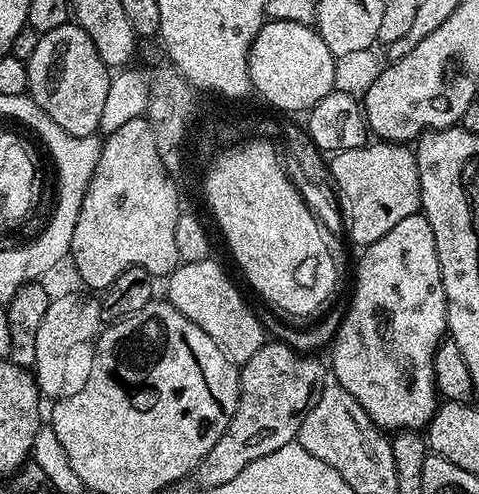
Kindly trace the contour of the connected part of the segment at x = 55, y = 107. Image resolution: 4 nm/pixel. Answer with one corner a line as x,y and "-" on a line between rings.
71,21
60,25
60,29
43,31
39,34
36,50
32,57
26,60
28,69
29,96
34,100
64,133
72,133
76,137
88,137
95,134
101,125
101,115
104,113
104,101
107,100
108,89
112,78
111,68
96,53
96,45
92,45
92,37
84,33
84,29
77,22

